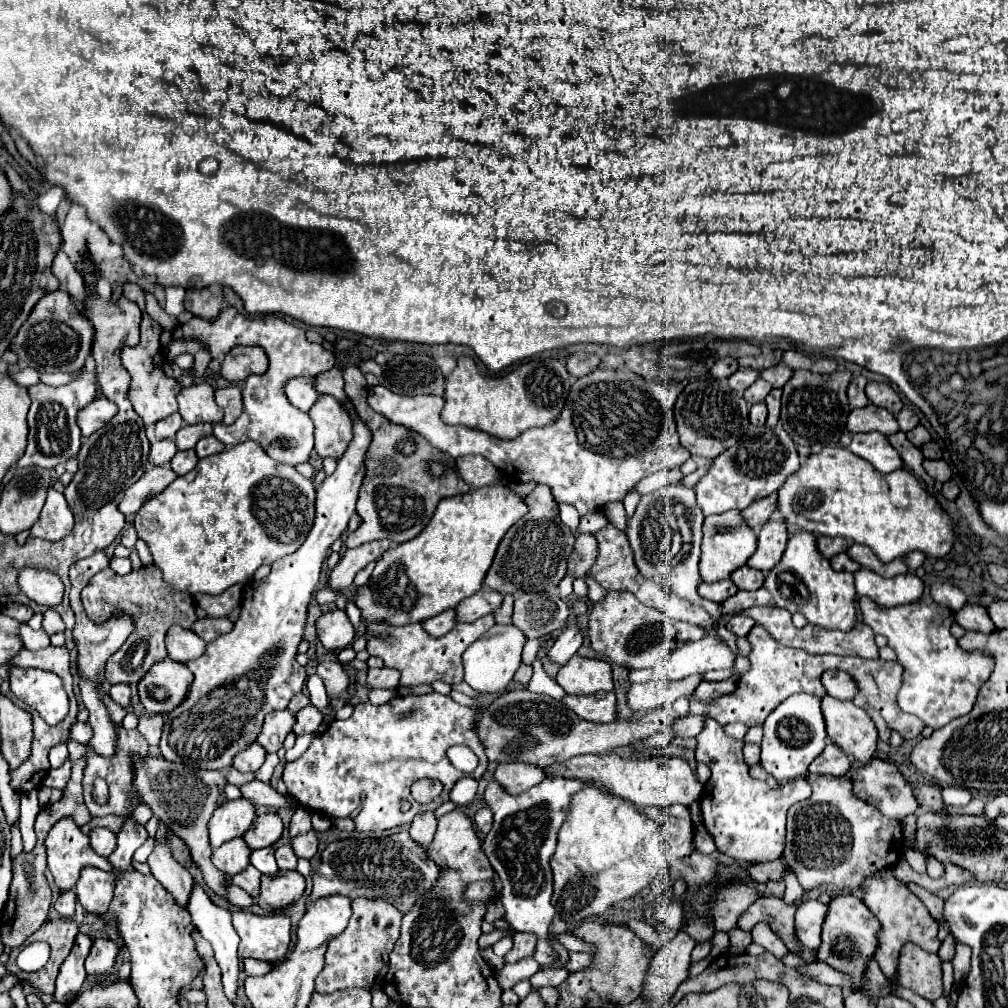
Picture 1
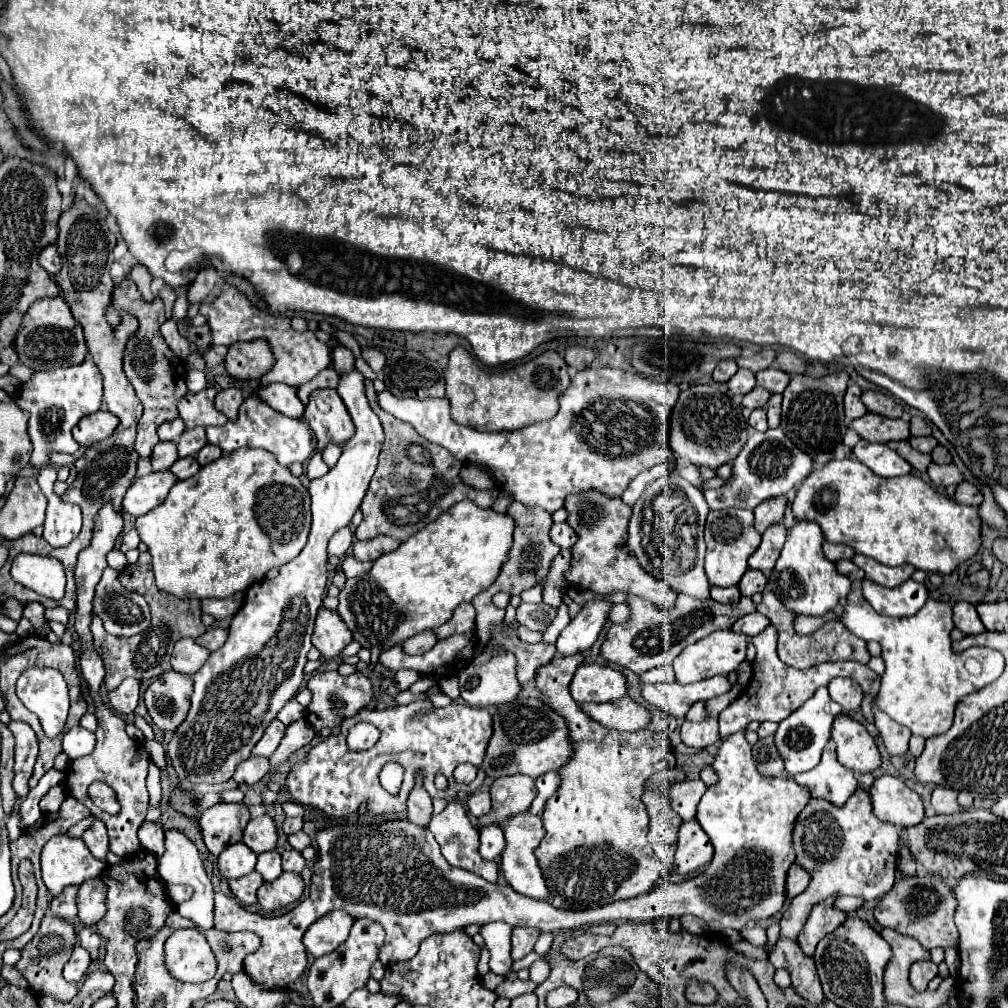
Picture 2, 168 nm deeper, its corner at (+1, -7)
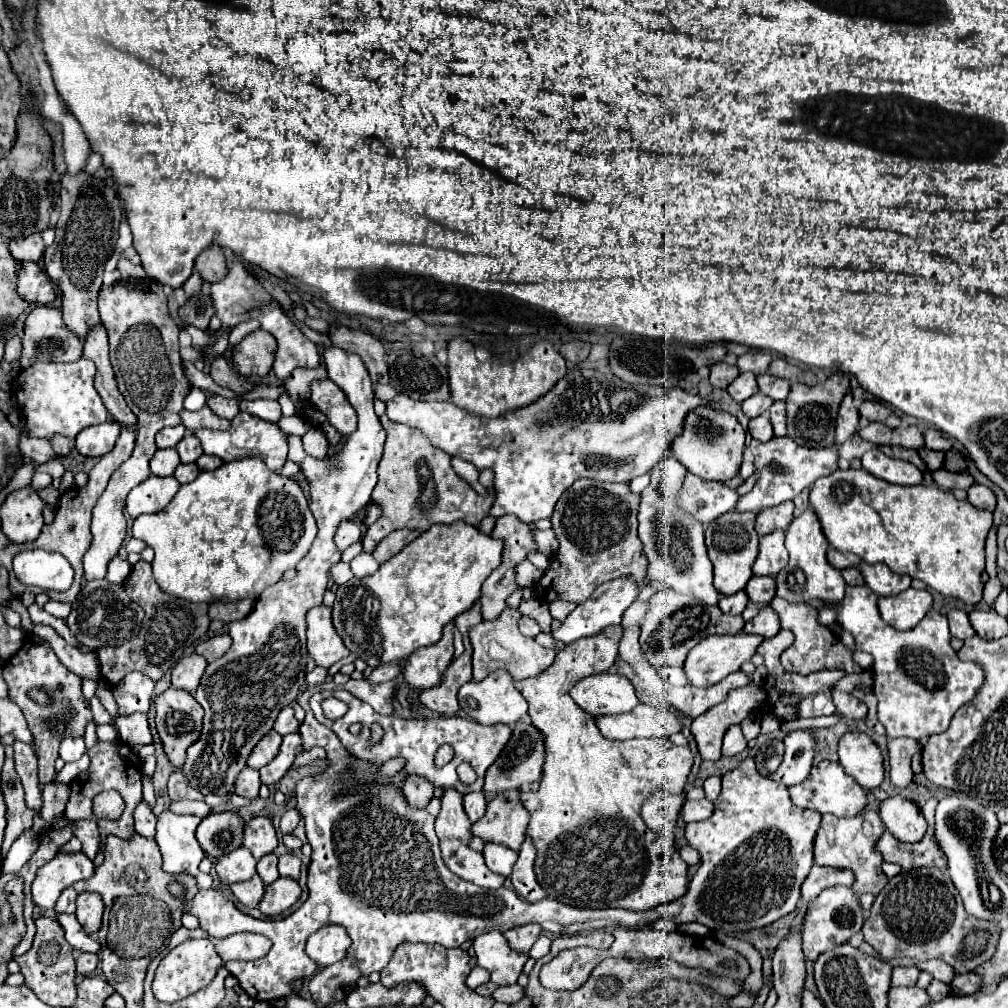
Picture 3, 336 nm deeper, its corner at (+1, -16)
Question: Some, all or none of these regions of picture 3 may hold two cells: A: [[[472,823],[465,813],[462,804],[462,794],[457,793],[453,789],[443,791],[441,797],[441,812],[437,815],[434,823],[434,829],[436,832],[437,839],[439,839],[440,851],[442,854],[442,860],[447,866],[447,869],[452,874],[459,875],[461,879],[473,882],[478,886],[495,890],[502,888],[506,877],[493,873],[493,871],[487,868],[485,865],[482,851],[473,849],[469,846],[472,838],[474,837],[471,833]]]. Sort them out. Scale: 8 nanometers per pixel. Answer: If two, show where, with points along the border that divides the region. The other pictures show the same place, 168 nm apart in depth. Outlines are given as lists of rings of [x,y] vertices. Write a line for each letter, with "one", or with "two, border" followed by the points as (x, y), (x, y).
A: one

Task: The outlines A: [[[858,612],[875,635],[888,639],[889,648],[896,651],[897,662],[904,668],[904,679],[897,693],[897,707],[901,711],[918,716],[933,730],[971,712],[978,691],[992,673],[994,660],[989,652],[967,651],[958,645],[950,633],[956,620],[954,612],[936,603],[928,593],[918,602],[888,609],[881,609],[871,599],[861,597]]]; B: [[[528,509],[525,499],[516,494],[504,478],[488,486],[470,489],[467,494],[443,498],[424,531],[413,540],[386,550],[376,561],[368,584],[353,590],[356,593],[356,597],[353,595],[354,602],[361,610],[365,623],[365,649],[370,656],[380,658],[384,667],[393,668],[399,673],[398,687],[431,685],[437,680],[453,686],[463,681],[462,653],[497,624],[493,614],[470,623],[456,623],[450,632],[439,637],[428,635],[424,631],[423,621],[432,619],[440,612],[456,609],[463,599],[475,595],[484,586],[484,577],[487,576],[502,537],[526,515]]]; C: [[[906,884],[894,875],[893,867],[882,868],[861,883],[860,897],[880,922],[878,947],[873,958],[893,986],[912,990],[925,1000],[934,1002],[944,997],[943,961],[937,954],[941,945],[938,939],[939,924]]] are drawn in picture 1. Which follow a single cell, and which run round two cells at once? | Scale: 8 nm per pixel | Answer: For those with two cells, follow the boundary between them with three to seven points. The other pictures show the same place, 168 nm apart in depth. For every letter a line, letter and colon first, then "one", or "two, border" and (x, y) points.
A: one
B: two, border (364, 622), (368, 620), (370, 622), (388, 622), (400, 625), (413, 622), (422, 623)
C: two, border (936, 953), (925, 951), (916, 943), (906, 942), (899, 950), (895, 972), (890, 978)

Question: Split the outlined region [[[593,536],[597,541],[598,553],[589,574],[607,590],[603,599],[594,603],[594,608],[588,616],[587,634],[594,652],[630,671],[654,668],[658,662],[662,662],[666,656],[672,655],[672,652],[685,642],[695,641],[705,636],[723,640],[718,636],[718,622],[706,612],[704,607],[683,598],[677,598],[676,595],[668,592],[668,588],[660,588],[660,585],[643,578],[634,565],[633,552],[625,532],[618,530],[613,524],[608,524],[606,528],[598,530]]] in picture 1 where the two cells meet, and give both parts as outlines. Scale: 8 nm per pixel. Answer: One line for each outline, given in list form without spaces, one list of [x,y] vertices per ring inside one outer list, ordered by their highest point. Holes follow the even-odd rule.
[[[608,524],[606,528],[598,530],[593,536],[597,541],[598,553],[596,561],[591,570],[589,570],[589,574],[591,574],[605,590],[632,592],[633,596],[636,596],[636,599],[640,600],[642,604],[661,610],[661,612],[665,614],[665,617],[692,624],[697,628],[703,629],[705,636],[717,637],[717,640],[723,640],[718,636],[718,622],[706,612],[704,607],[702,608],[699,604],[684,600],[683,598],[677,598],[676,595],[668,592],[668,588],[660,588],[660,585],[647,580],[647,578],[643,578],[638,568],[636,568],[636,565],[634,565],[633,552],[625,532],[618,530],[613,524]]]
[[[606,591],[593,607],[588,616],[587,632],[592,650],[629,671],[654,668],[685,642],[705,637],[703,629],[665,617],[661,610],[645,606],[629,591]]]

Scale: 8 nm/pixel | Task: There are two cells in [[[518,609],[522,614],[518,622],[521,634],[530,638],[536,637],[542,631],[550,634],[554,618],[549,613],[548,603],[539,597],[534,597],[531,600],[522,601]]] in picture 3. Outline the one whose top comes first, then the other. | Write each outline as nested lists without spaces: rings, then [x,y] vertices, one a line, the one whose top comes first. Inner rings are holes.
[[[539,597],[531,598],[531,600],[522,601],[519,606],[519,613],[533,618],[537,621],[540,630],[546,634],[551,632],[551,623],[554,620],[548,610],[548,603],[539,599]]]
[[[522,615],[518,622],[518,628],[521,634],[528,636],[530,638],[536,637],[542,630],[537,621],[533,620],[531,617]]]

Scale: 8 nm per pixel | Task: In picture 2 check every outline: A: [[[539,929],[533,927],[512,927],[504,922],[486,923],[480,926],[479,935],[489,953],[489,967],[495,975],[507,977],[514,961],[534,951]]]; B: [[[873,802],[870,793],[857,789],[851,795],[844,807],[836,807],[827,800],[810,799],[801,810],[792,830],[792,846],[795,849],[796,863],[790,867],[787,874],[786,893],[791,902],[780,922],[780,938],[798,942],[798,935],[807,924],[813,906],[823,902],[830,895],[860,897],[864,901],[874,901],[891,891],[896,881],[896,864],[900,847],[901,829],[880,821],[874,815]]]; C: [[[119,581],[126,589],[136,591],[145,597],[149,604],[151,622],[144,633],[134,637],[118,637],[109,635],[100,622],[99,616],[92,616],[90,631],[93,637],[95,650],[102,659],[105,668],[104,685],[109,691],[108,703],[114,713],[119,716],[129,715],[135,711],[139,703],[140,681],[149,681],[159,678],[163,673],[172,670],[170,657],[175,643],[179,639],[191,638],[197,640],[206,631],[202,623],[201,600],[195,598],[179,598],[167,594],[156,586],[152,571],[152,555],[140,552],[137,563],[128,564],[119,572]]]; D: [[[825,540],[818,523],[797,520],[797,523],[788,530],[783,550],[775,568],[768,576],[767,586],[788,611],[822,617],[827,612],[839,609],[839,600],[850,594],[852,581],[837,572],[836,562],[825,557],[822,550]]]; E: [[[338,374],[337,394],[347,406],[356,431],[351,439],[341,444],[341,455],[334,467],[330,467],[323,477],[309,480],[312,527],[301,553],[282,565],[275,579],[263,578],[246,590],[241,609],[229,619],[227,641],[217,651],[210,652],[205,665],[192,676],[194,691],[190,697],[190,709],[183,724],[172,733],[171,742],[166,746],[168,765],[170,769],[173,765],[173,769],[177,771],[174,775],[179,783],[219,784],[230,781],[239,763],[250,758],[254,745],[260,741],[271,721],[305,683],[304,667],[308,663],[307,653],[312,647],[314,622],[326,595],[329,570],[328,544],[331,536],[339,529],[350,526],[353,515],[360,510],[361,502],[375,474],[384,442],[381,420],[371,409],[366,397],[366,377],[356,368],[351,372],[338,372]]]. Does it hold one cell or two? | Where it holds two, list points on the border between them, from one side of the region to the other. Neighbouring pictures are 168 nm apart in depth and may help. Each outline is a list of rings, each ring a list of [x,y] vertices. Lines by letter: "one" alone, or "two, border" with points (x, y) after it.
A: two, border (513, 927), (510, 935), (510, 954), (514, 960)
B: two, border (796, 863), (801, 865), (811, 877), (806, 888), (791, 899)
C: two, border (140, 680), (136, 677), (126, 677), (109, 692)
D: one
E: one

